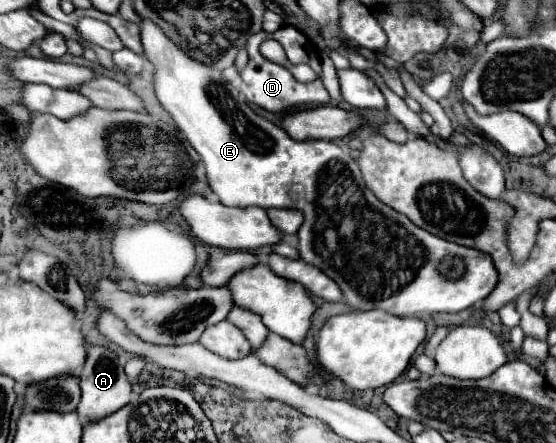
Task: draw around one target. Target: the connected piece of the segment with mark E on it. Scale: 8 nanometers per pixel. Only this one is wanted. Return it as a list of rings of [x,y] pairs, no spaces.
[[[142,18],[140,20],[140,40],[144,46],[144,58],[154,66],[154,88],[156,88],[156,96],[160,100],[160,104],[164,106],[164,110],[170,112],[170,116],[174,118],[176,126],[184,132],[186,140],[192,144],[192,148],[200,154],[204,166],[206,166],[206,176],[210,182],[210,188],[216,192],[216,196],[220,198],[222,204],[226,206],[236,206],[236,208],[248,208],[250,204],[264,204],[266,208],[298,208],[304,212],[304,224],[298,230],[298,240],[300,240],[300,256],[304,262],[318,266],[324,274],[328,274],[342,290],[346,302],[354,308],[354,310],[386,310],[394,316],[430,316],[436,312],[460,312],[466,310],[470,306],[474,306],[476,302],[482,302],[494,288],[498,282],[498,270],[492,262],[492,258],[488,258],[488,254],[474,250],[474,248],[466,248],[454,242],[448,242],[444,238],[438,238],[434,234],[428,234],[426,230],[418,228],[416,224],[412,224],[404,214],[388,208],[384,202],[380,202],[370,190],[366,190],[366,184],[362,180],[358,162],[346,154],[338,144],[334,142],[326,142],[326,140],[304,140],[304,142],[296,142],[292,140],[280,126],[268,122],[266,118],[258,116],[248,104],[246,98],[238,92],[238,88],[234,88],[230,82],[224,80],[220,70],[212,70],[212,66],[204,66],[202,62],[196,62],[192,58],[188,58],[170,38],[166,38],[166,34],[150,20],[150,18]]]

